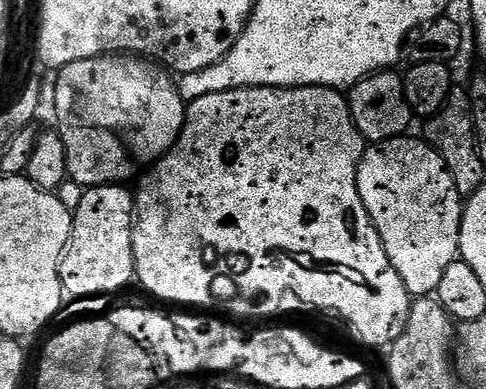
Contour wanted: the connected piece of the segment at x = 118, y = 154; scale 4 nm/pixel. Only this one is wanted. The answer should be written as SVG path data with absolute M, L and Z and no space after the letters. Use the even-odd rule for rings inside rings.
M133 55L92 57L64 65L56 77L57 86L53 89L53 109L57 112L55 131L63 139L68 180L80 187L128 182L128 177L140 165L148 166L164 157L185 125L187 102L181 97L180 88L164 68L148 60Z

